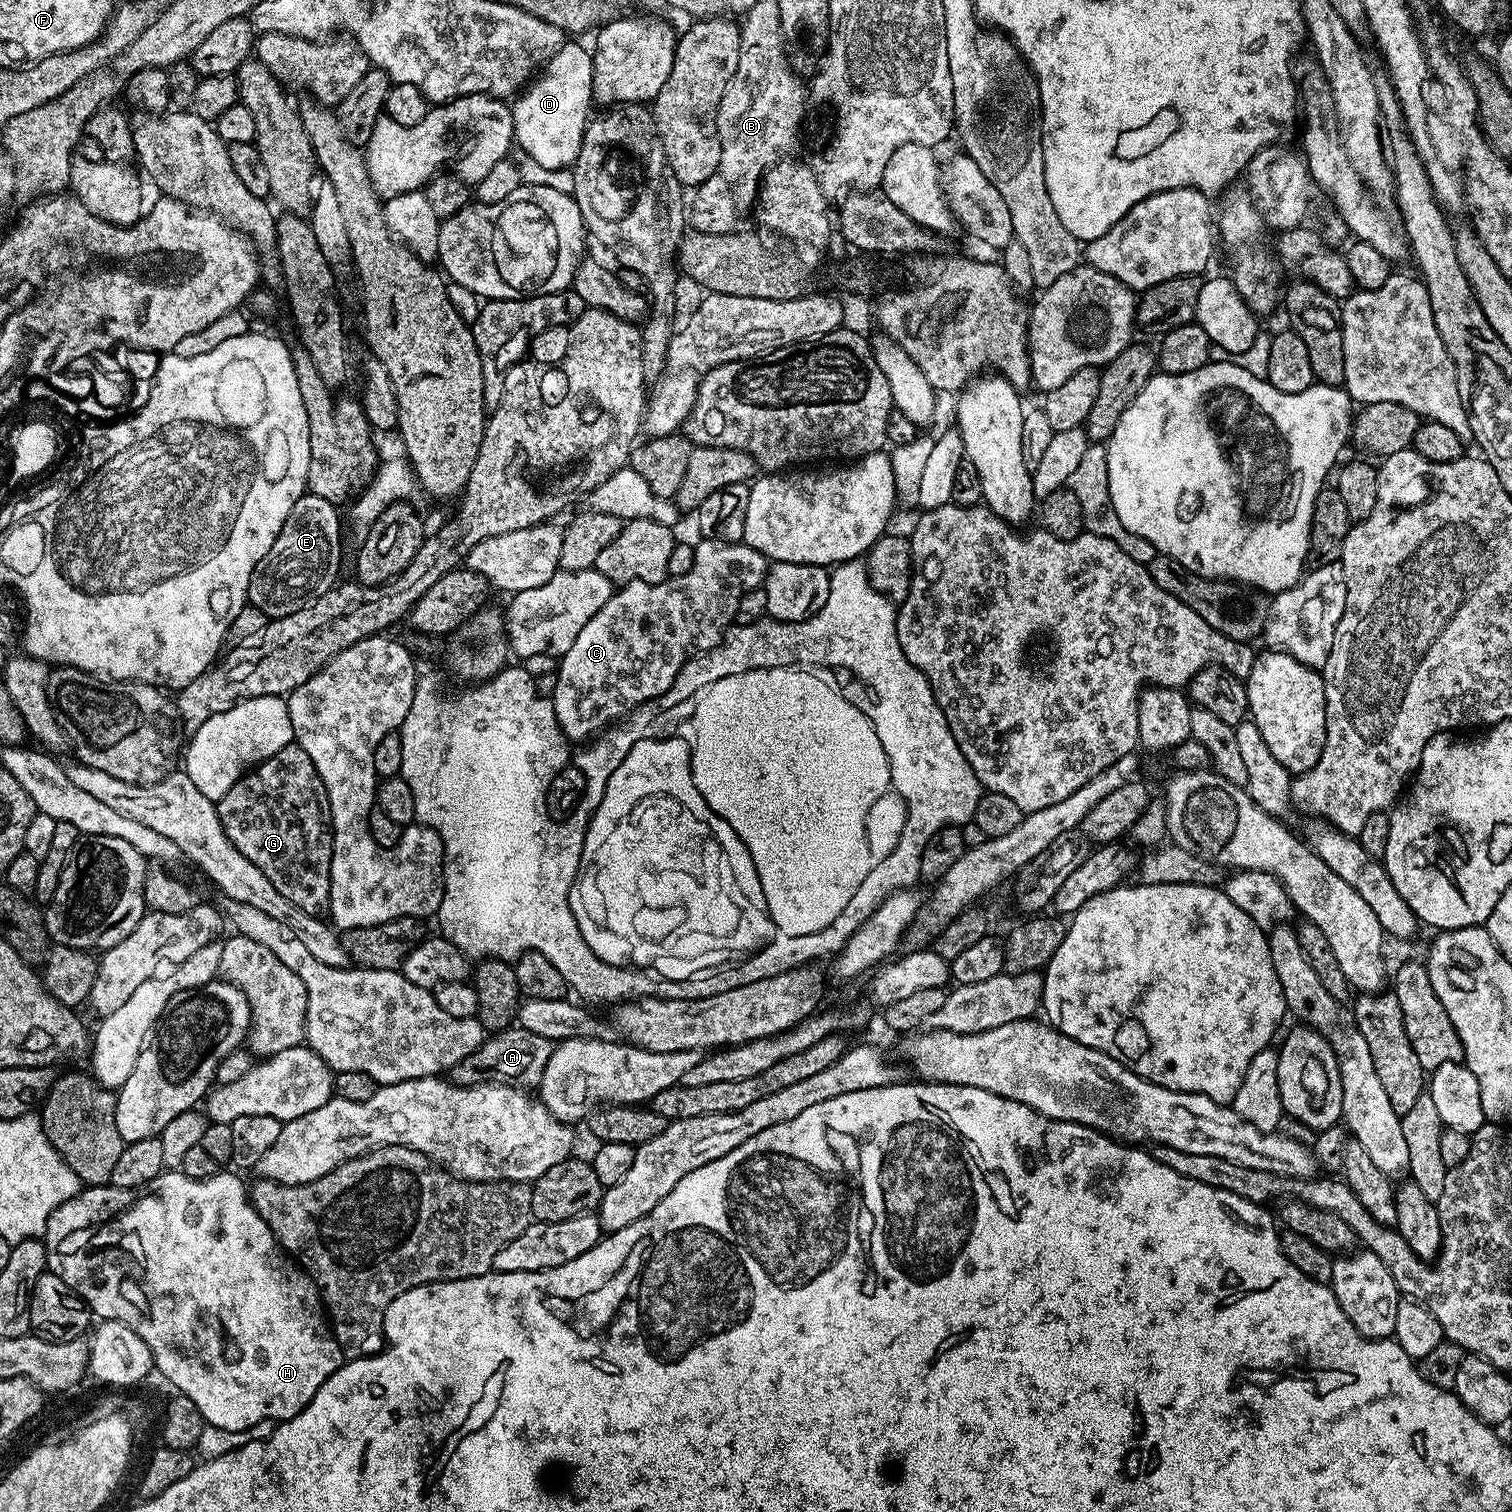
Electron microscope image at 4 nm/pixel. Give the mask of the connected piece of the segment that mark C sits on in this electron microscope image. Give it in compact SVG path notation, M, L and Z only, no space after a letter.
M701 539L699 543L694 547L694 566L690 566L686 574L673 576L660 584L635 580L617 587L606 606L602 606L602 610L598 610L598 614L582 626L578 638L574 638L574 646L559 657L557 689L551 702L560 729L569 741L591 741L609 726L625 719L638 705L666 694L666 690L674 686L674 678L678 678L687 660L711 652L720 645L725 632L734 624L738 602L744 593L763 585L770 561L749 544L723 544L706 539Z

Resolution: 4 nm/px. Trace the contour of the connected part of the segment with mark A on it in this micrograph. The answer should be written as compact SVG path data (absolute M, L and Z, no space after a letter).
M509 1026L501 1032L489 1035L462 1062L450 1070L450 1079L454 1084L470 1088L473 1084L511 1084L532 1090L542 1082L546 1062L550 1062L553 1041L542 1038L542 1034L530 1034L530 1030L519 1026Z

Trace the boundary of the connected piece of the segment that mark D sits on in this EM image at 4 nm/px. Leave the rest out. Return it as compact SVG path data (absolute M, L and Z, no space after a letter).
M566 42L549 58L539 75L515 97L511 105L515 143L518 148L520 144L525 152L523 155L538 162L538 166L546 166L548 170L571 169L582 150L591 108L594 108L592 52L580 44Z

